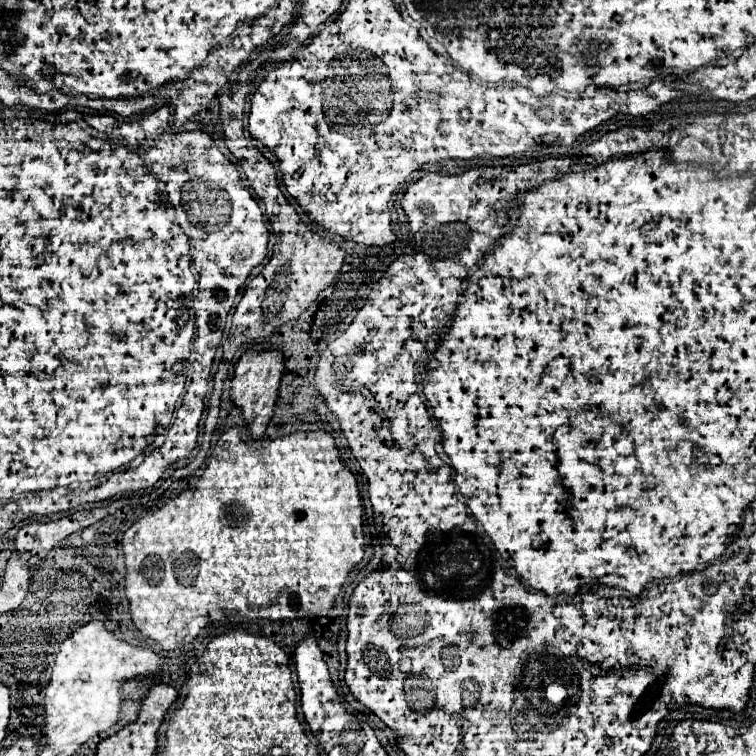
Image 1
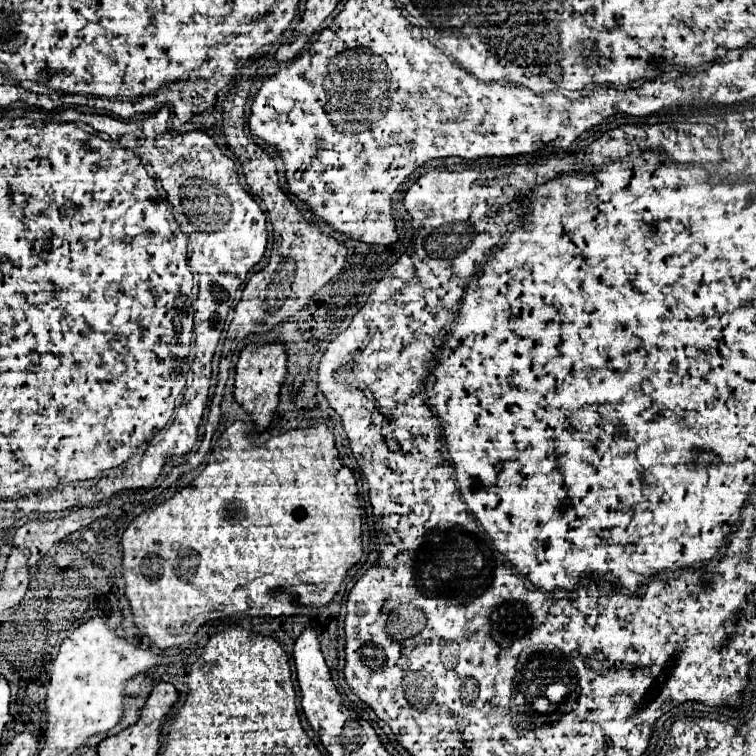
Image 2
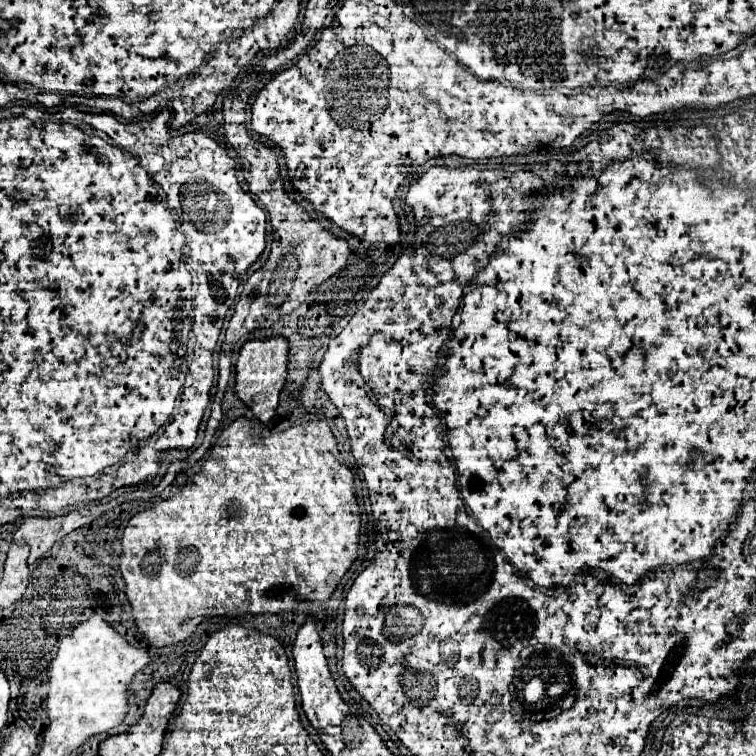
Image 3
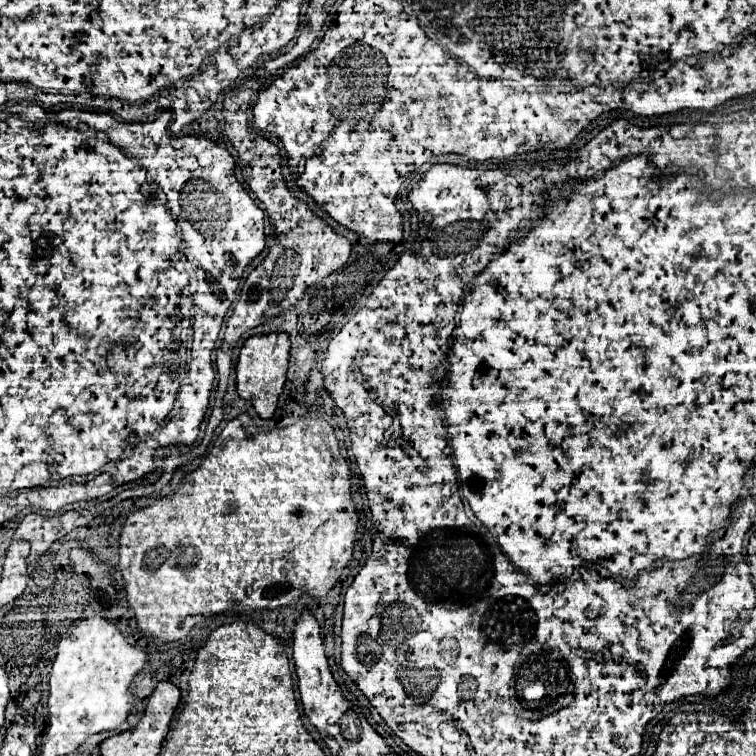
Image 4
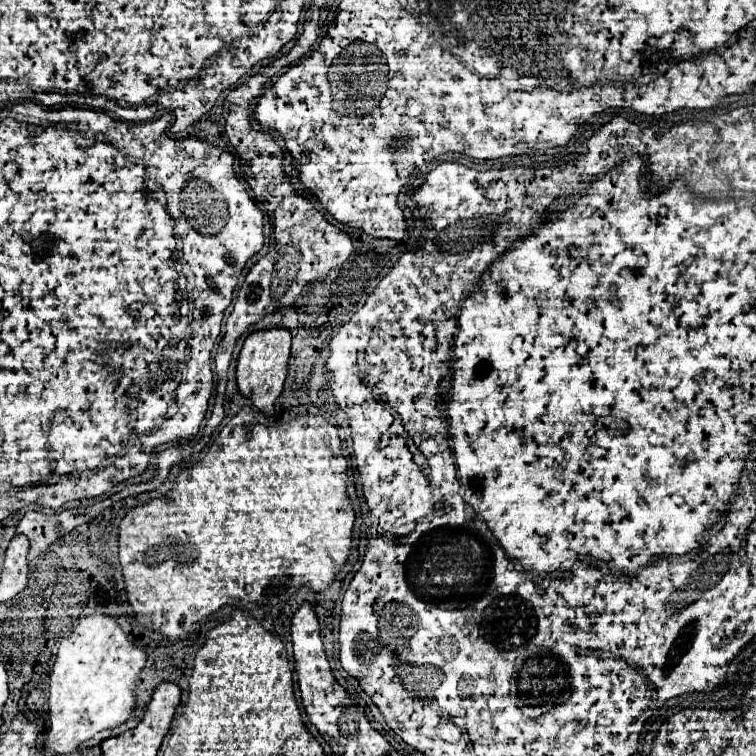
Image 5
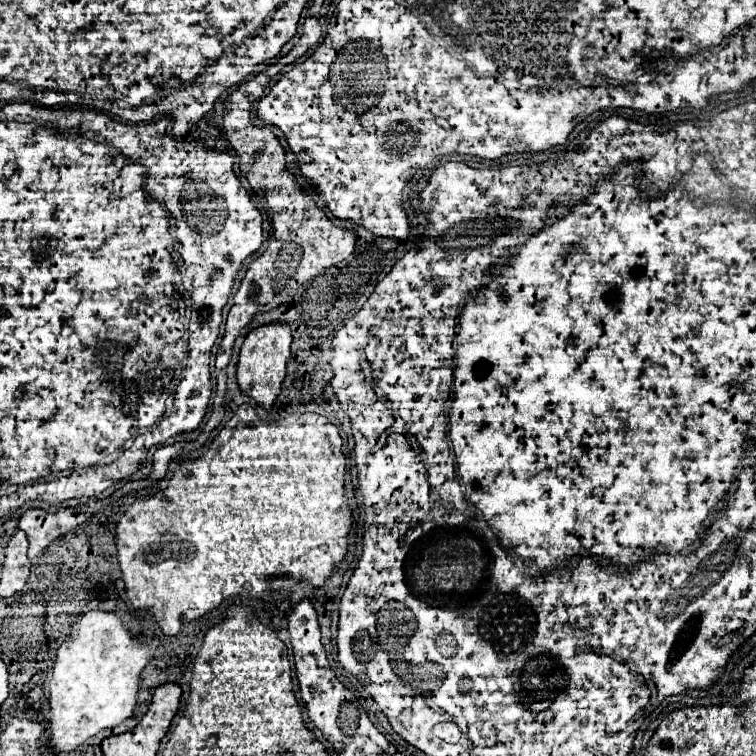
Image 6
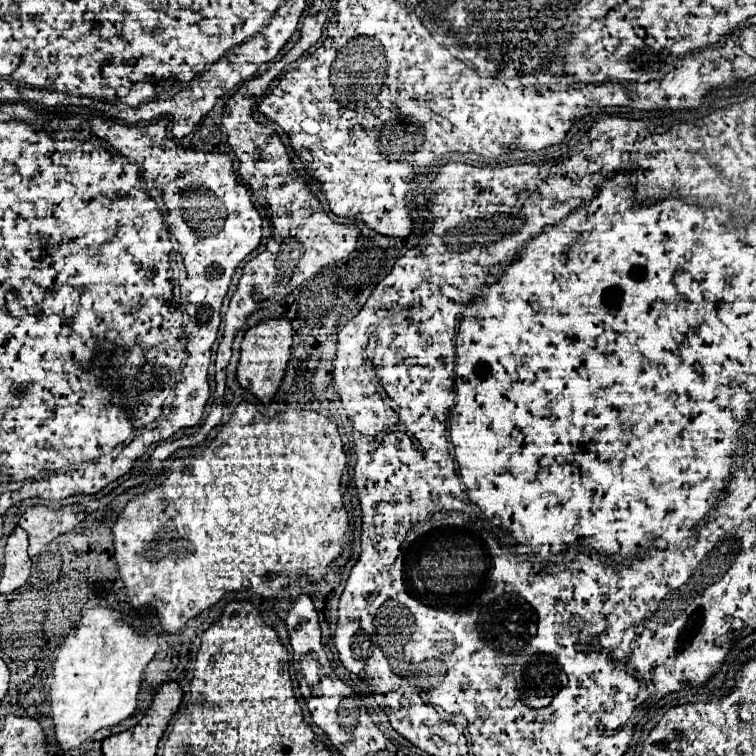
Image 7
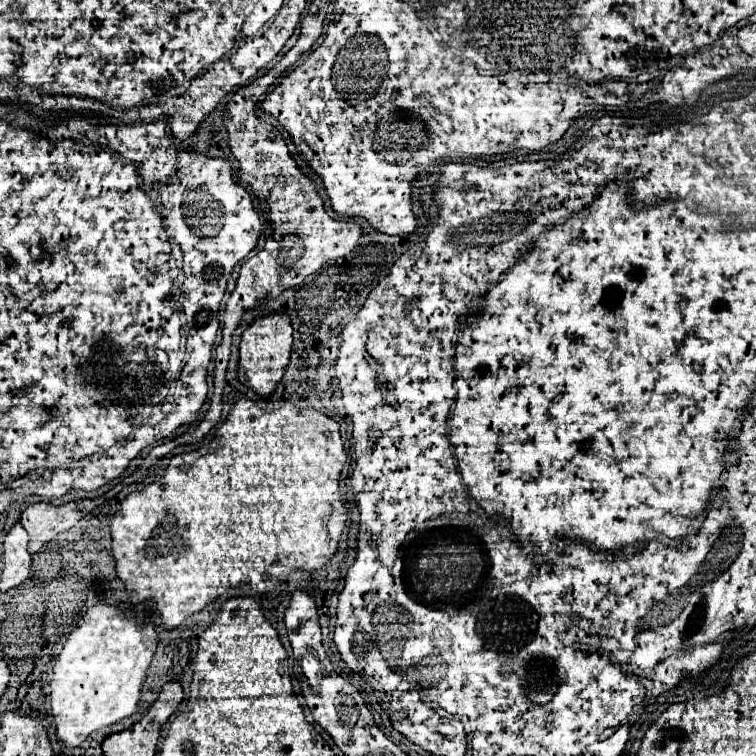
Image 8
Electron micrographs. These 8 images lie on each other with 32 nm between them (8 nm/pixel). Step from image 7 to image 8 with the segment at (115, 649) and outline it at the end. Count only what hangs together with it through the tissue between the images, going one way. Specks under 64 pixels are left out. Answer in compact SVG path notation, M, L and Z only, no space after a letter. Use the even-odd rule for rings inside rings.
M108 604L88 608L68 634L52 668L50 704L58 740L74 748L102 726L132 716L138 708L142 682L156 648L158 636L152 624L138 626L120 608Z

